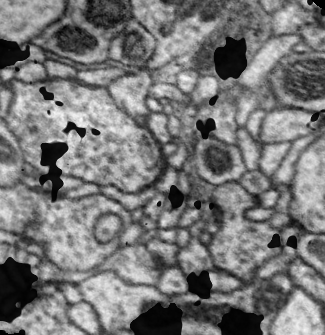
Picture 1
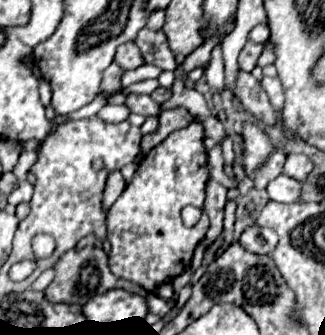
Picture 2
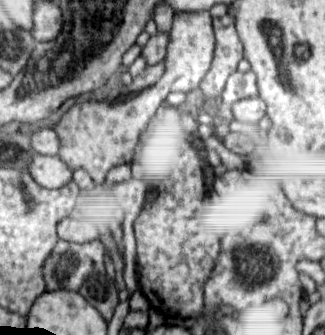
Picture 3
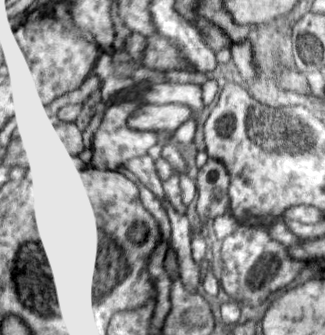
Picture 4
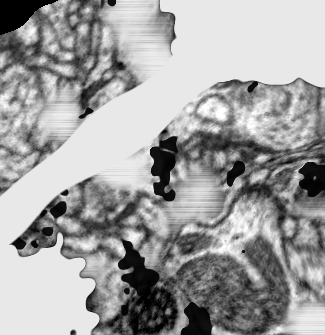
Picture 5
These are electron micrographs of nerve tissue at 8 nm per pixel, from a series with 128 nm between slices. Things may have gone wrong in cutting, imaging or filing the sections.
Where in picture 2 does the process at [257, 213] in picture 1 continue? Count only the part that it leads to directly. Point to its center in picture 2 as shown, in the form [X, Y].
[215, 74]

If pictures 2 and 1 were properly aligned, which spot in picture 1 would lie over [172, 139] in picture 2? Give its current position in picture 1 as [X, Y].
[142, 183]

